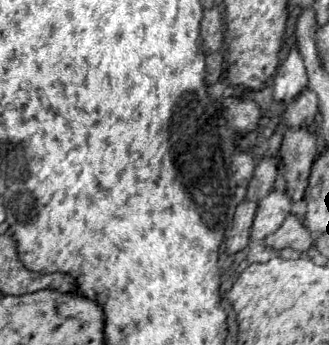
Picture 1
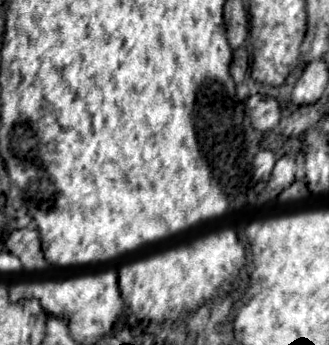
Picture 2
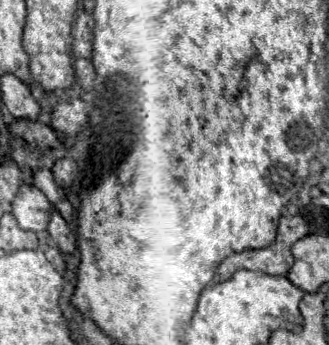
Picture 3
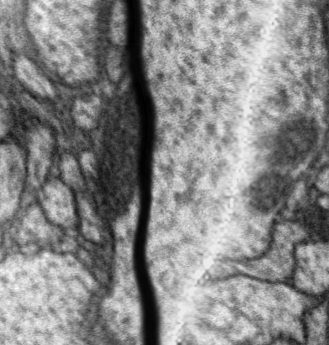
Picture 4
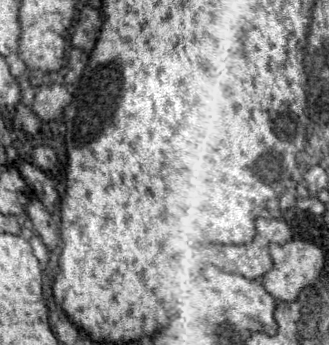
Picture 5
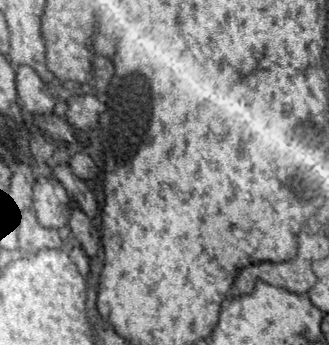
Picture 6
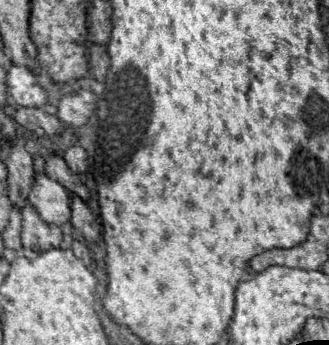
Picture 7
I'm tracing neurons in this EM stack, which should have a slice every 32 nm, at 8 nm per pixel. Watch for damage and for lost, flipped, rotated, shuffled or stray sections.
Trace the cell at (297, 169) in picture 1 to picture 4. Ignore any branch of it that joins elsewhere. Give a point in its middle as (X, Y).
(41, 140)

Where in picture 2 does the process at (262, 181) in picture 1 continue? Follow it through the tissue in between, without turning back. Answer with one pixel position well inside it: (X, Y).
(283, 173)

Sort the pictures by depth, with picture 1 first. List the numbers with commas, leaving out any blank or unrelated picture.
1, 4, 2, 7, 3, 6, 5

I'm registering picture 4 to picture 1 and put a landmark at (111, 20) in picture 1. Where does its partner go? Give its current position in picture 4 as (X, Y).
(175, 27)

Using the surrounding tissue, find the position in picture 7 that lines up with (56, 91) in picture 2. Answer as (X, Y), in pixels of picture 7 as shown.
(276, 73)

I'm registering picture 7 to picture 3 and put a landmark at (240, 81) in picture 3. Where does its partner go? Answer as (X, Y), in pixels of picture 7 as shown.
(248, 72)

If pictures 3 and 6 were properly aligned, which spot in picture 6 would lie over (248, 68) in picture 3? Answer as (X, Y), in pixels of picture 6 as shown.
(249, 78)

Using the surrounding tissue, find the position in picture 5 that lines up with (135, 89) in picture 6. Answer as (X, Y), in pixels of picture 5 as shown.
(106, 80)

